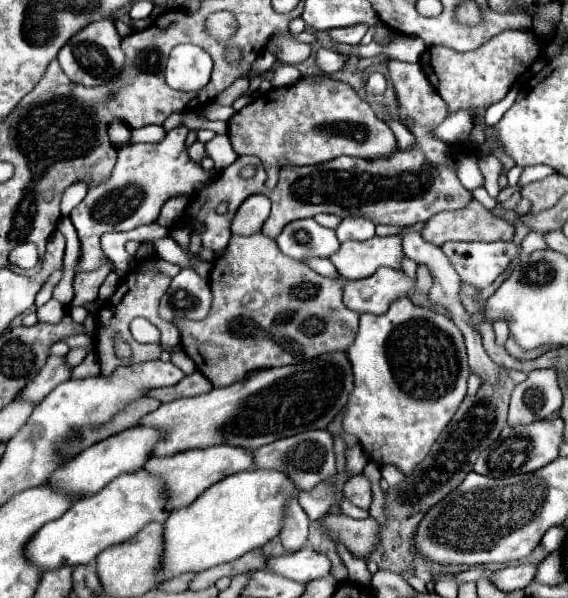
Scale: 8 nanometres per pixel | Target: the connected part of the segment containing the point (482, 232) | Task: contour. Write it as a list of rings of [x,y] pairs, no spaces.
[[[476,199],[468,203],[466,209],[460,211],[444,211],[434,217],[430,217],[422,229],[424,241],[432,245],[444,245],[446,241],[510,241],[516,233],[516,227],[500,217],[494,217],[484,205],[480,205]]]

